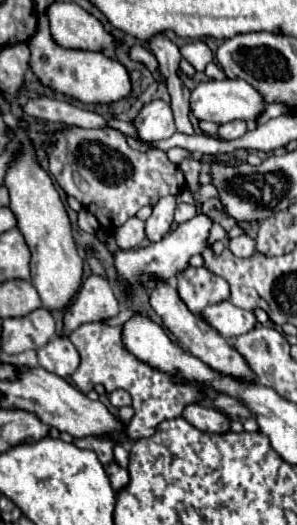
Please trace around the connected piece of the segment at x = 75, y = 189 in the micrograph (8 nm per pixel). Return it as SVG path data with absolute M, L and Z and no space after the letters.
M64 128L50 136L48 148L50 168L58 168L54 178L68 196L74 196L86 210L90 210L100 226L114 232L142 206L154 206L166 194L178 194L184 188L182 170L172 164L162 150L136 152L126 144L120 130L86 130Z

